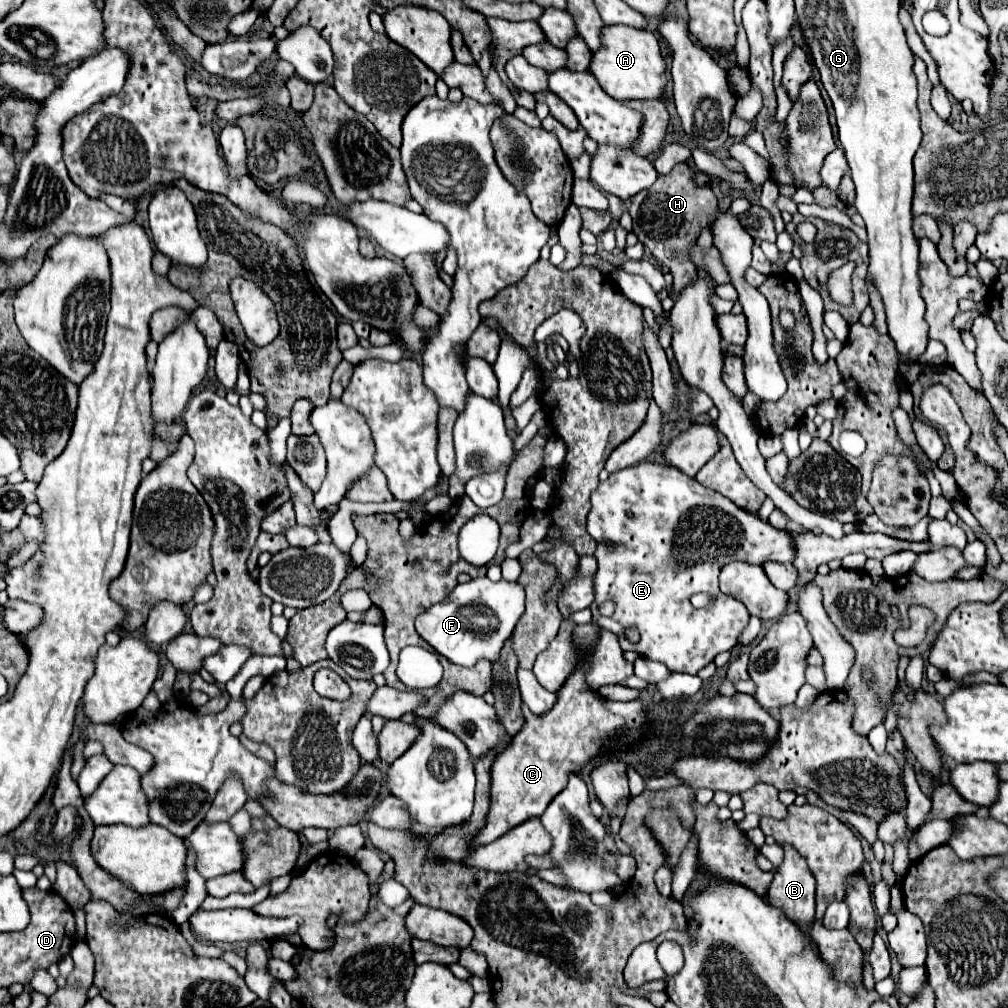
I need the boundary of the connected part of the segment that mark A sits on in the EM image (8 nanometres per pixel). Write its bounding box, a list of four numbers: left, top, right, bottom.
[589,26,665,100]

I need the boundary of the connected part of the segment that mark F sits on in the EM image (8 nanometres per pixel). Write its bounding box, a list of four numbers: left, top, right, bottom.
[415,576,525,666]

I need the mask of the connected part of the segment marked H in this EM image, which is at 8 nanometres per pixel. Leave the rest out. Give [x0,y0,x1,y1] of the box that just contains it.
[631,164,717,298]

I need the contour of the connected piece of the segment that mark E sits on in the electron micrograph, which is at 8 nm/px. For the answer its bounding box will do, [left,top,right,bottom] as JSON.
[587,462,795,674]

